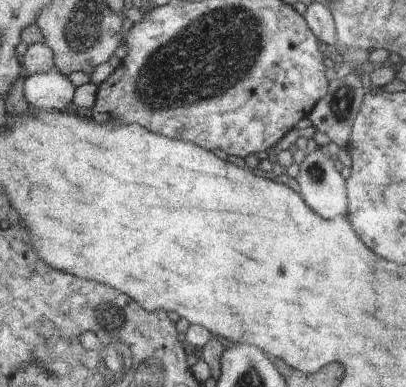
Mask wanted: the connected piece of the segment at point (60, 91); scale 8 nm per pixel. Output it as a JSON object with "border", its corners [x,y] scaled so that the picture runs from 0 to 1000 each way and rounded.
{"border":[[[128,181],[116,189],[89,189],[57,212],[57,240],[69,269],[99,287],[163,287],[180,264],[185,225],[167,196]]]}

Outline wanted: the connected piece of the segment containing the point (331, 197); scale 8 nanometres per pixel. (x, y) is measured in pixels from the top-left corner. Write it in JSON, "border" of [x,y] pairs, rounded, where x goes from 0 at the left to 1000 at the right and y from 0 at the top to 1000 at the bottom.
{"border":[[[786,380],[761,393],[736,426],[729,457],[736,475],[736,499],[749,522],[793,563],[823,563],[852,553],[855,491],[850,463],[823,432],[825,416],[796,382]]]}

